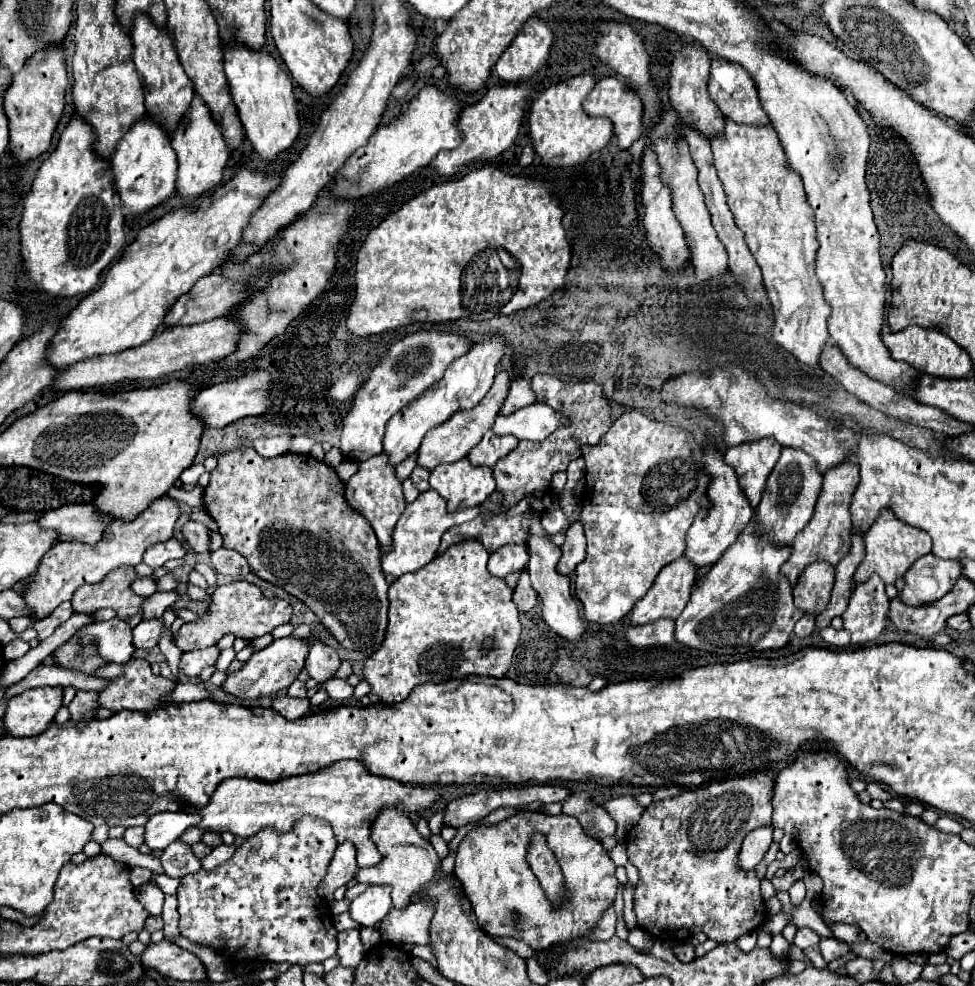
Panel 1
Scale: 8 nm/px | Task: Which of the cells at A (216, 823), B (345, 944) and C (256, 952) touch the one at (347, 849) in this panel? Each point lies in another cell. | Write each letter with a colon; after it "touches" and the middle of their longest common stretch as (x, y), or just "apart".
A: touches (355, 850)
B: apart
C: touches (324, 876)

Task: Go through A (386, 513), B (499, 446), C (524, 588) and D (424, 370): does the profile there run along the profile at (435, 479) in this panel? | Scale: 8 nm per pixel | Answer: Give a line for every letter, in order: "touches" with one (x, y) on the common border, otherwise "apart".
A: apart
B: touches (477, 465)
C: apart
D: apart

